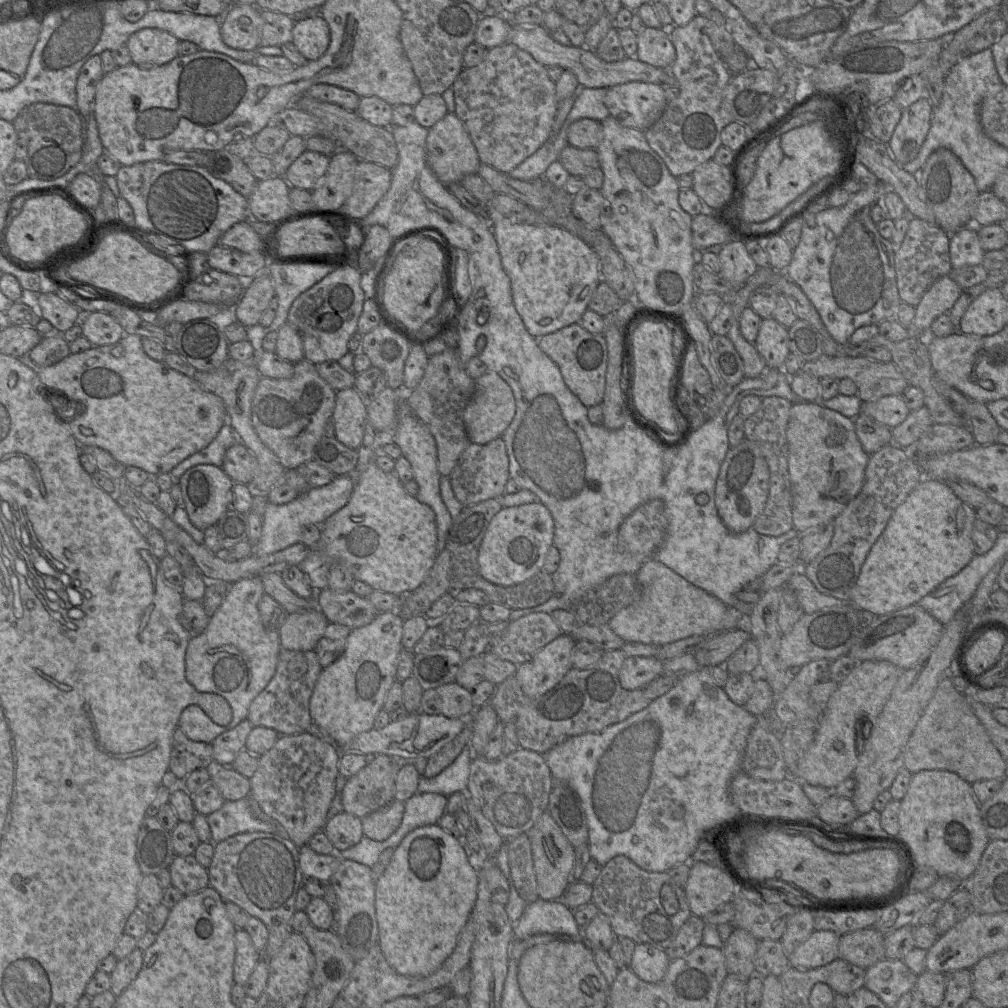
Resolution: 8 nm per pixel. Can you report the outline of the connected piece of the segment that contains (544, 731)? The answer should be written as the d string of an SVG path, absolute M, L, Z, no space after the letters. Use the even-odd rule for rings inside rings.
M621 649L604 651L594 665L586 669L571 667L552 689L537 697L528 697L523 692L517 678L512 675L497 684L488 703L495 710L499 722L514 725L521 748L545 754L569 737L588 732L599 732L611 724L623 721L649 705L651 700L645 695L642 688L627 690L620 685L619 670L626 657Z

